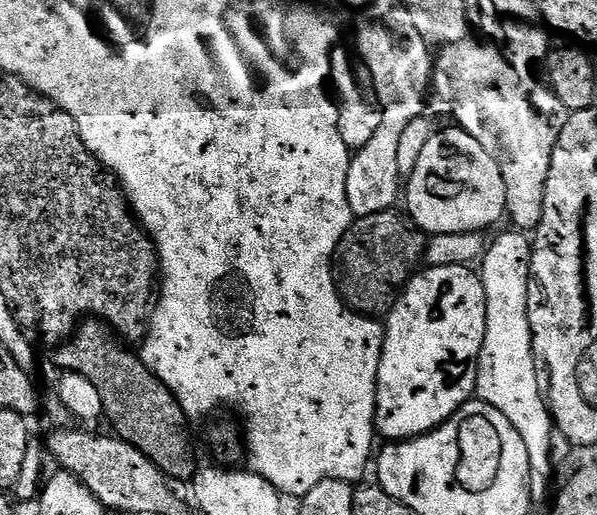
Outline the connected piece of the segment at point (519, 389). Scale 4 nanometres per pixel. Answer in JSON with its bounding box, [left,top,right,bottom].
[475,230,557,473]

